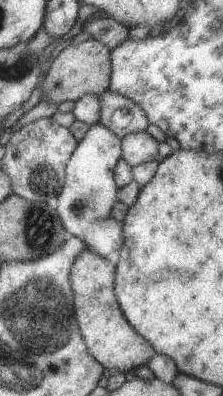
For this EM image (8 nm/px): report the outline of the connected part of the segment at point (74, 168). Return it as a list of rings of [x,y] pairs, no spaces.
[[[97,122],[89,126],[85,136],[78,141],[75,150],[71,153],[69,160],[66,162],[64,169],[64,183],[56,198],[56,213],[60,218],[63,228],[68,232],[69,236],[81,238],[86,230],[97,221],[106,219],[110,216],[110,210],[113,203],[117,201],[116,192],[118,186],[114,181],[113,168],[121,156],[121,139],[117,138],[105,126]]]

